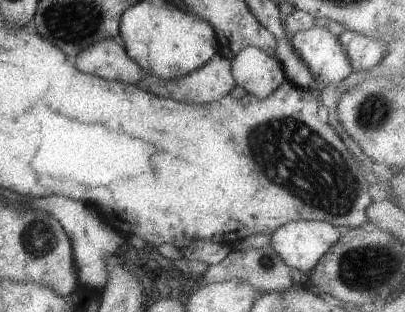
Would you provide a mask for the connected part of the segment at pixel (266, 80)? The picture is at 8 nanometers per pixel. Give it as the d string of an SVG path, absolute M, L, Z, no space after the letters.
M258 47L240 49L228 63L235 85L257 99L264 99L285 82L280 63Z

